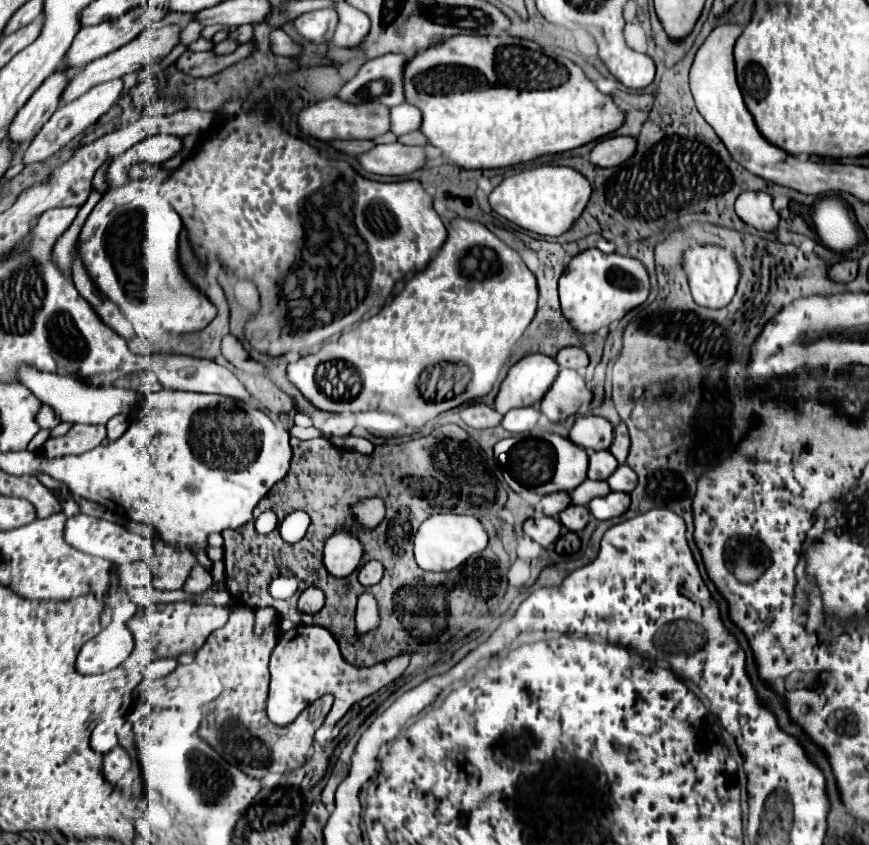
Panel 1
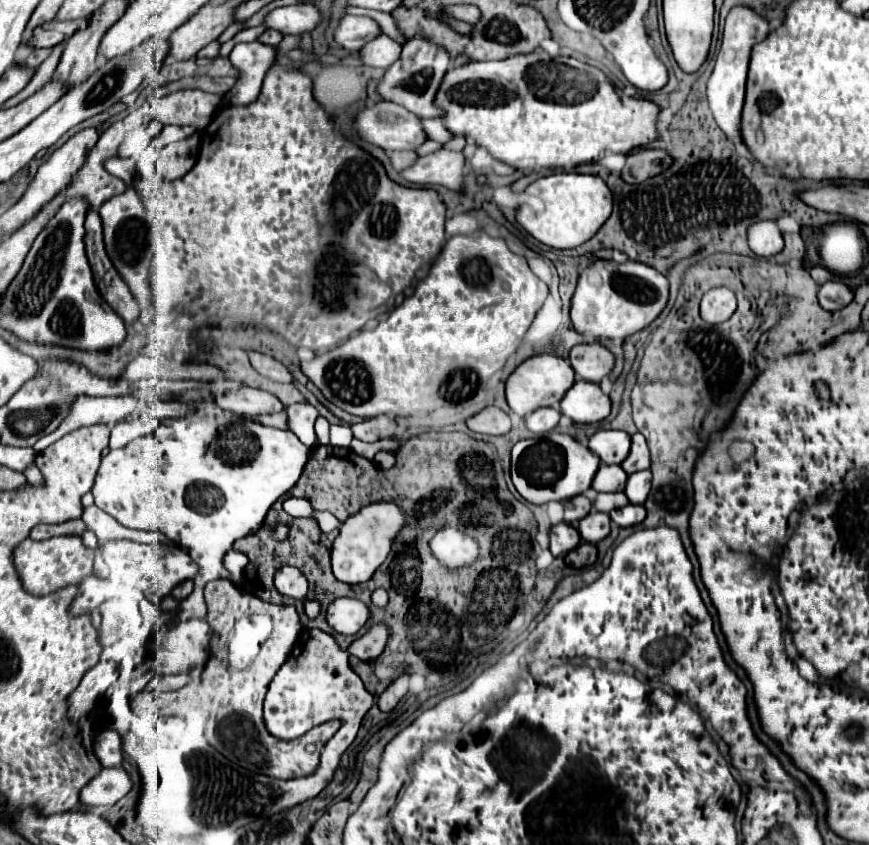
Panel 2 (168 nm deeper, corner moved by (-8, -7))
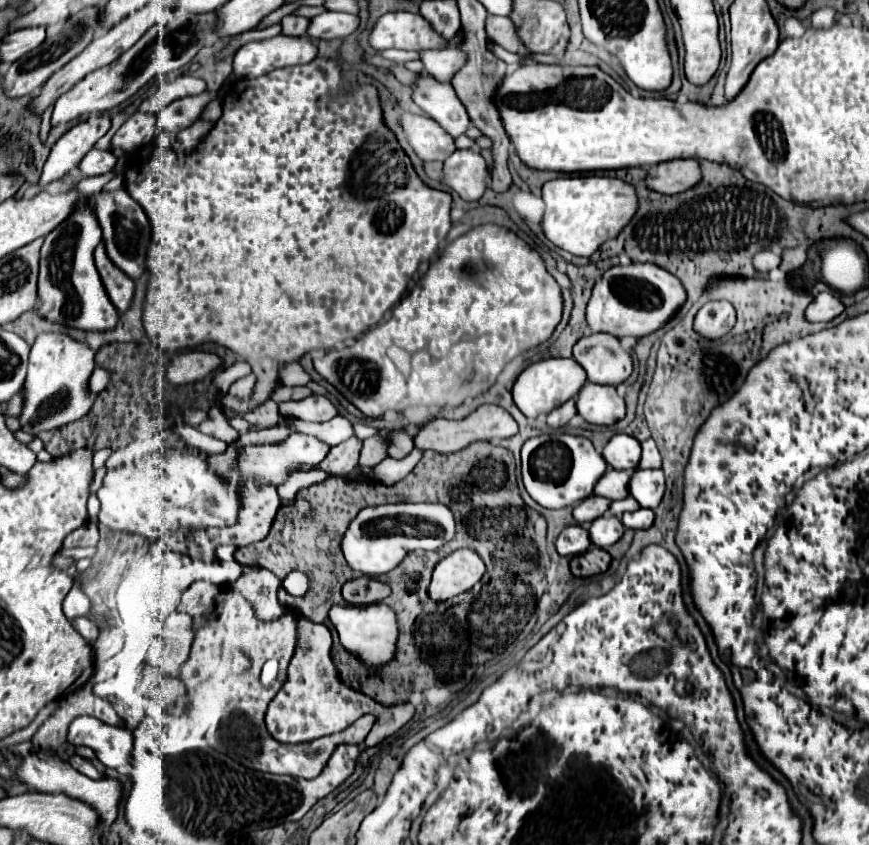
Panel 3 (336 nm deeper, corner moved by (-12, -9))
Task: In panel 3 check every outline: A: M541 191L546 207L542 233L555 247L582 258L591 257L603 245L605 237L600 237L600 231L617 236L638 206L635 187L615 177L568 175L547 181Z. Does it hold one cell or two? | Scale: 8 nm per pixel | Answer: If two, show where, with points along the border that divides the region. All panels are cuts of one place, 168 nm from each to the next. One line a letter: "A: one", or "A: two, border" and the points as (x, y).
A: one

